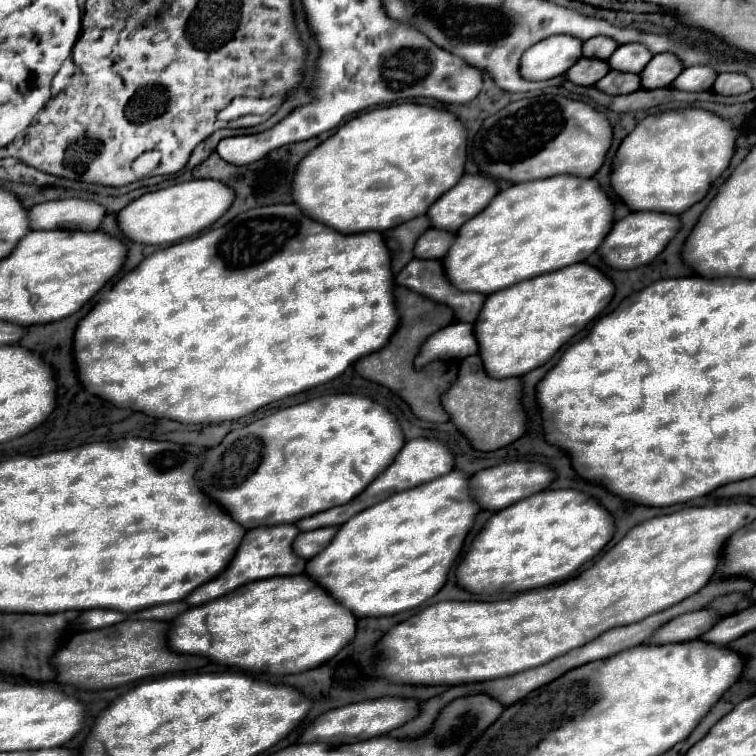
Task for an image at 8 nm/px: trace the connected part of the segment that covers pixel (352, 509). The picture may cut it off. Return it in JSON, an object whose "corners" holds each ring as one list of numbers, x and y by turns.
{"corners":[[412,439,408,443,404,443,404,447,400,449,400,453,394,457,392,465,380,473,380,477,376,477,376,481,372,481,372,485,368,485,356,499,352,499,350,503,346,505,340,505,340,507,332,507,324,513,316,513,312,517,306,517,302,521,296,523,296,527,300,531,312,531,312,529,320,529,320,527,332,527,332,525,342,525,344,521,348,521,348,517,354,517,356,513,376,505,376,501,384,501,384,497,390,497,392,493,400,493,400,491,408,491,408,489,414,489,422,483,428,483,428,481,434,481,446,473,450,473,454,467,454,459,450,455,450,451,446,449,446,445,442,445,440,441,434,441,434,439]]}

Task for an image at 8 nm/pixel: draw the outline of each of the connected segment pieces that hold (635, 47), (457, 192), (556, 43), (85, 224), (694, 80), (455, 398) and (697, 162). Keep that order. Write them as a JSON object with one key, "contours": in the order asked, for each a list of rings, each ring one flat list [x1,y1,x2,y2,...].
{"contours":[[[628,43,628,45,620,45,608,57,608,67,620,73,640,73,650,59,652,59,652,53,648,51,648,47,640,43]],[[464,175,440,201,428,209,434,229,456,233,468,219,480,213,496,195,496,183,484,175]],[[554,35,524,51,520,77,526,81,546,81,564,75,582,55,582,41,570,35]],[[62,199,62,201,46,201,34,205,28,211,30,229,46,231,46,229,72,229,72,231,94,231,98,229,104,207,86,201,86,199]],[[698,65,698,67,688,67,684,69,670,87,678,89,678,91,708,91,712,87,712,81,716,79,716,71,706,67,706,65]],[[478,355,460,361,456,381,442,393,440,401,450,421,470,441,476,451,496,451,510,445,526,431,526,413,520,405,520,379,492,379,486,375]],[[688,107,678,111,672,109,672,111,648,115,636,125,632,133,628,133,622,139,612,161,610,187,628,205,630,211,650,209,658,213,680,215,682,211,698,203,708,193,712,181,724,173,734,153,734,141,736,141,736,131,730,125,730,121,720,119,718,115,698,107]]]}

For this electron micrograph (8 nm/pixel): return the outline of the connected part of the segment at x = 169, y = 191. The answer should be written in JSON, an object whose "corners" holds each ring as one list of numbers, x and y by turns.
{"corners":[[212,179,186,181,138,197,116,215,116,223,118,229,134,243,170,245,180,239,188,239,200,233,202,229,210,227,212,223,216,223,228,211,232,201,234,201,232,189,220,181]]}

